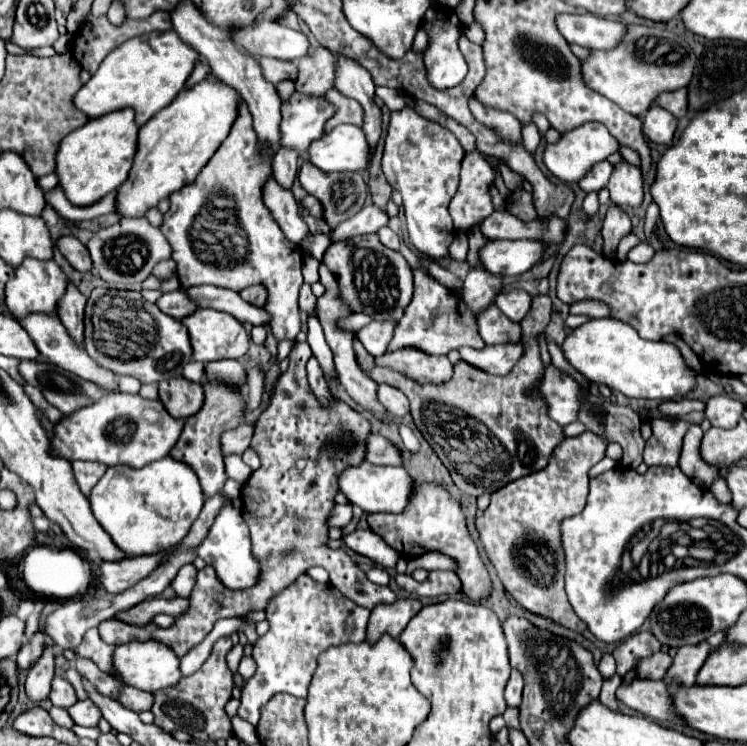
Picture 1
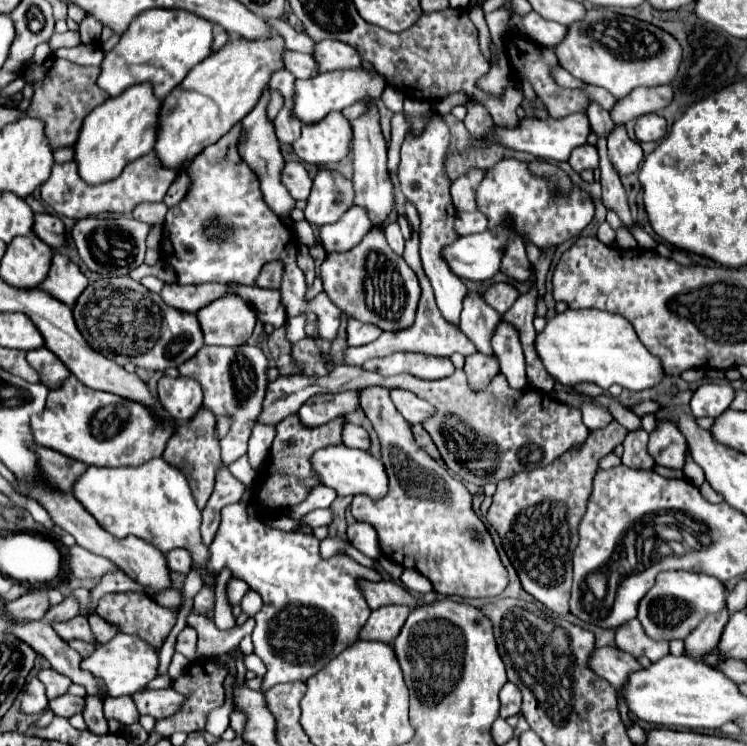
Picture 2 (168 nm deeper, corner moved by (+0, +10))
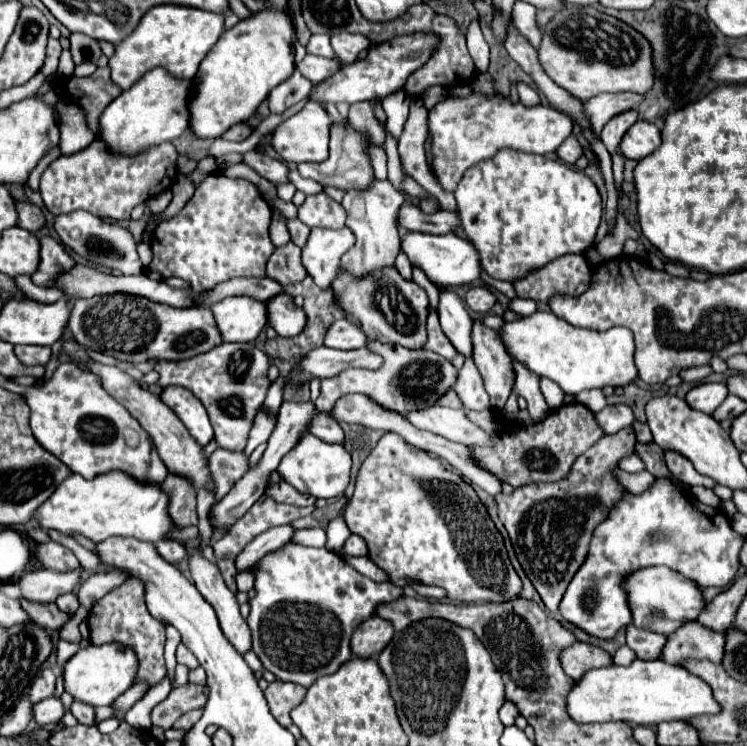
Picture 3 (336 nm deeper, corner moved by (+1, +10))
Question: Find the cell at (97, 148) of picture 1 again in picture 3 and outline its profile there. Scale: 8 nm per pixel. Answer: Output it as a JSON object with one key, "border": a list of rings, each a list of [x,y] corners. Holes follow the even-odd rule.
{"border":[[[164,68],[146,72],[132,88],[124,90],[100,114],[98,140],[106,144],[112,154],[138,156],[162,142],[178,138],[188,130],[188,98],[192,92],[190,80],[176,80]]]}

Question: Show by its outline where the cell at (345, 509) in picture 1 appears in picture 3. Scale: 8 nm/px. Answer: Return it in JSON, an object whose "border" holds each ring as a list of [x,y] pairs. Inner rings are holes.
{"border":[[[282,524],[282,526],[270,528],[270,530],[266,530],[264,534],[256,536],[256,538],[244,548],[244,552],[236,558],[236,568],[238,568],[240,572],[248,570],[248,568],[250,568],[252,564],[256,564],[264,554],[268,554],[268,552],[280,548],[282,544],[290,542],[292,536],[294,536],[294,532],[296,532],[296,528],[294,528],[292,524]]]}

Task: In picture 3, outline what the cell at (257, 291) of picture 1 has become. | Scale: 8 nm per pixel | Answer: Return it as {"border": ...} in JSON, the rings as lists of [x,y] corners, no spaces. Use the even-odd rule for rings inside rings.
{"border":[[[292,242],[276,248],[276,252],[270,256],[266,264],[266,274],[284,288],[296,284],[296,280],[304,280],[306,272],[304,266],[300,264],[300,248]]]}

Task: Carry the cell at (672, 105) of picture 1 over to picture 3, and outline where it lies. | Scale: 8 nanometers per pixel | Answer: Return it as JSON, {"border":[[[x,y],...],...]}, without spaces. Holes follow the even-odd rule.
{"border":[[[616,92],[616,94],[598,94],[584,102],[586,116],[592,124],[592,130],[600,134],[604,124],[612,120],[612,116],[618,116],[620,112],[628,112],[640,106],[640,100],[644,100],[642,94],[636,92]]]}

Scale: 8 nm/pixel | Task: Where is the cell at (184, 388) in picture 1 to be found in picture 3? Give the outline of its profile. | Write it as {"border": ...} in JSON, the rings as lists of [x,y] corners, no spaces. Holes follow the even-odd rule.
{"border":[[[168,386],[162,390],[160,400],[174,410],[174,414],[184,422],[184,426],[196,438],[198,444],[206,446],[212,440],[214,432],[206,408],[200,404],[200,400],[196,400],[196,396],[192,396],[192,392],[180,386]]]}

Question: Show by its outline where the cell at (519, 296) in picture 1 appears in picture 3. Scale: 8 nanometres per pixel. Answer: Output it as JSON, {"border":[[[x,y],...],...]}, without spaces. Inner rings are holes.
{"border":[[[484,284],[472,286],[472,288],[466,292],[466,304],[468,304],[474,312],[488,312],[488,310],[494,308],[496,302],[498,302],[498,300],[496,300],[494,292],[492,292],[488,286],[484,286]]]}

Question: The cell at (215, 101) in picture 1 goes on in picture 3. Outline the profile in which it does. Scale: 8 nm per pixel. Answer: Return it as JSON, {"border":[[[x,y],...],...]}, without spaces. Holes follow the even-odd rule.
{"border":[[[264,10],[254,14],[248,20],[240,20],[234,28],[226,30],[220,40],[214,44],[214,48],[208,52],[208,56],[202,60],[198,72],[196,72],[196,86],[188,100],[188,112],[190,112],[190,130],[196,138],[218,138],[228,128],[232,128],[238,122],[246,122],[260,102],[270,94],[274,86],[284,82],[294,72],[294,28],[288,12],[276,12],[276,10]]]}

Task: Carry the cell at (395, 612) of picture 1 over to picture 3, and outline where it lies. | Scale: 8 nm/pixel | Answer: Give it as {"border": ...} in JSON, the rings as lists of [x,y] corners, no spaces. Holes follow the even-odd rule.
{"border":[[[374,614],[356,628],[352,636],[352,652],[360,658],[376,658],[392,640],[392,636],[394,636],[392,624]]]}

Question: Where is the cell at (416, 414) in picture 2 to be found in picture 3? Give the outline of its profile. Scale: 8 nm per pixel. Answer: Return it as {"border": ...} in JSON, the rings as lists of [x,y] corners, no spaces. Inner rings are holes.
{"border":[[[434,404],[432,408],[424,408],[422,412],[410,412],[408,420],[420,430],[440,434],[440,436],[444,436],[452,442],[464,444],[464,446],[490,444],[488,434],[484,430],[480,430],[476,424],[472,424],[462,410]]]}

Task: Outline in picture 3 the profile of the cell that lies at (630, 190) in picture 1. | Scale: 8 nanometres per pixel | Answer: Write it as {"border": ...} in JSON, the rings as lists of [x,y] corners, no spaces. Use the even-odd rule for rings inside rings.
{"border":[[[628,110],[628,112],[622,112],[618,116],[614,116],[604,128],[602,128],[602,142],[604,146],[608,148],[610,154],[618,152],[618,146],[620,146],[620,140],[622,136],[628,132],[628,128],[638,120],[638,112],[636,110]]]}

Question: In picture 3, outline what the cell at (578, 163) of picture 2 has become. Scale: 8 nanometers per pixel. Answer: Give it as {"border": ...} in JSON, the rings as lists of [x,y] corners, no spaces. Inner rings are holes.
{"border":[[[568,136],[568,140],[562,142],[562,146],[558,148],[556,154],[560,156],[562,162],[566,162],[566,164],[574,164],[580,156],[584,156],[584,148],[582,148],[582,144],[580,144],[574,136]]]}

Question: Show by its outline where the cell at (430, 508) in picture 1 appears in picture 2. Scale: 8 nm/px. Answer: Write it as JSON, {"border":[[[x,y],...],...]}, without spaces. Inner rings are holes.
{"border":[[[387,388],[361,390],[361,404],[365,404],[365,414],[379,436],[381,462],[389,476],[389,492],[379,500],[369,496],[355,496],[351,502],[353,518],[357,522],[367,522],[375,528],[383,556],[387,556],[389,560],[393,560],[403,568],[413,568],[419,574],[423,574],[433,584],[435,592],[461,598],[499,596],[509,584],[509,574],[499,558],[499,552],[493,544],[489,530],[473,510],[471,492],[459,480],[449,476],[449,472],[439,462],[435,462],[423,448],[415,444],[411,424],[397,412],[397,408],[389,398]]]}

